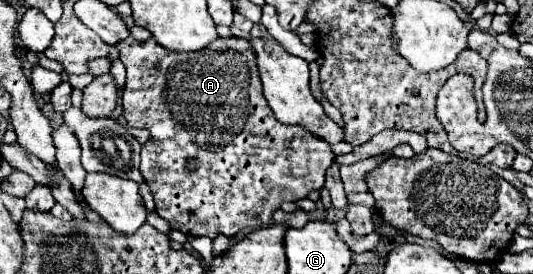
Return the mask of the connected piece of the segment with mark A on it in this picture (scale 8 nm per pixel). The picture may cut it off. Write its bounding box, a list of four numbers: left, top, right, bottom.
[117,37,333,239]

